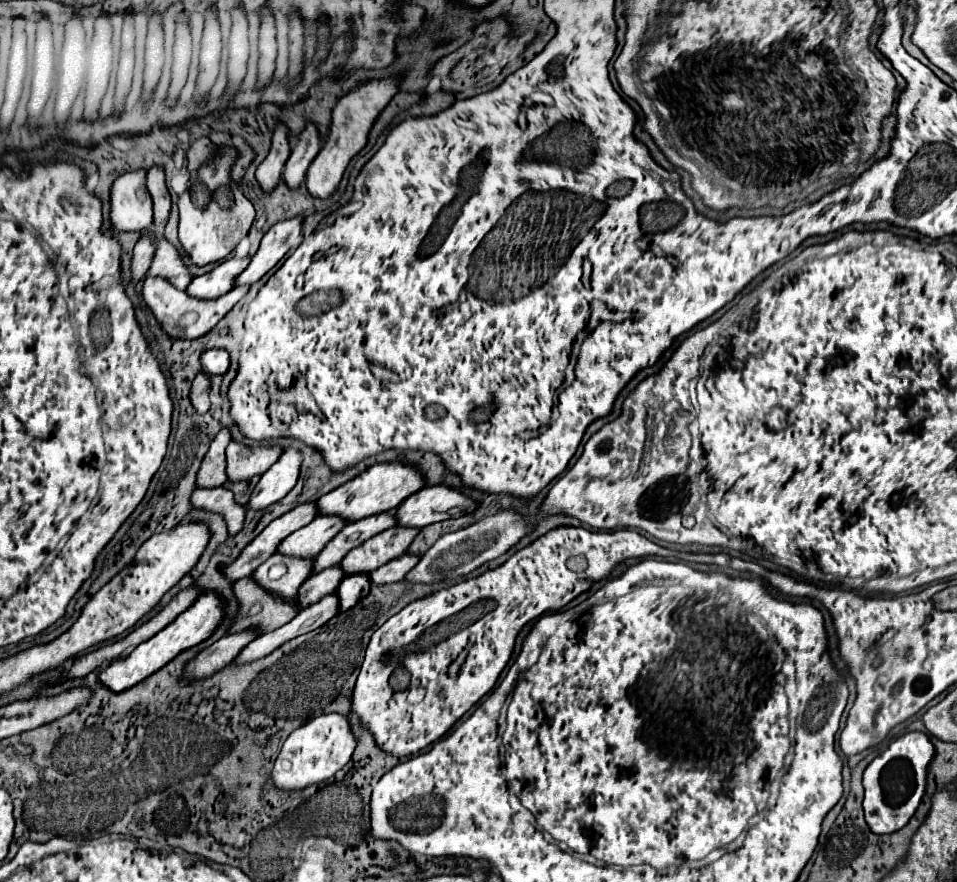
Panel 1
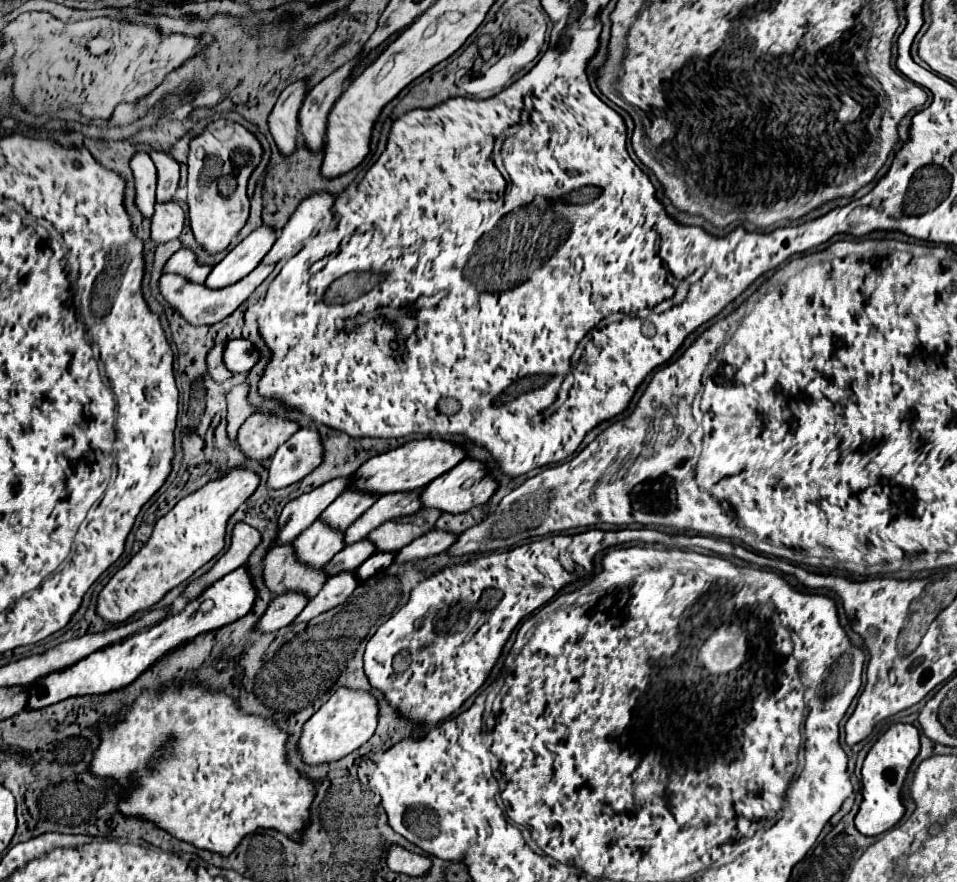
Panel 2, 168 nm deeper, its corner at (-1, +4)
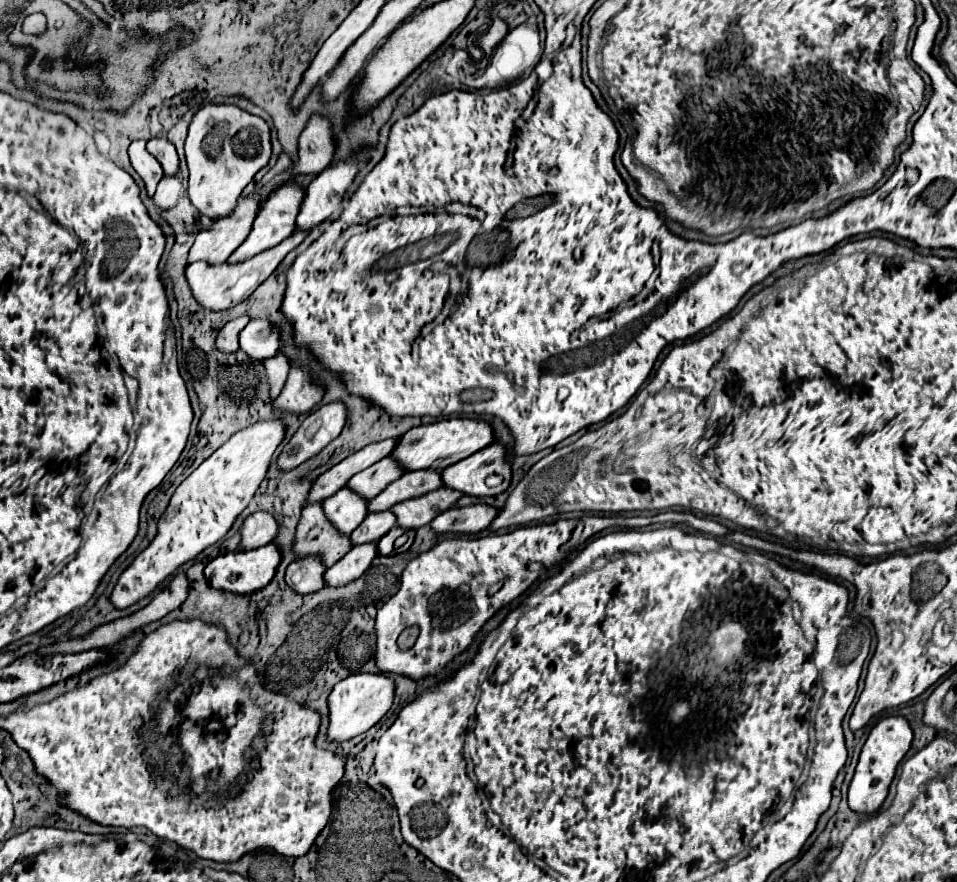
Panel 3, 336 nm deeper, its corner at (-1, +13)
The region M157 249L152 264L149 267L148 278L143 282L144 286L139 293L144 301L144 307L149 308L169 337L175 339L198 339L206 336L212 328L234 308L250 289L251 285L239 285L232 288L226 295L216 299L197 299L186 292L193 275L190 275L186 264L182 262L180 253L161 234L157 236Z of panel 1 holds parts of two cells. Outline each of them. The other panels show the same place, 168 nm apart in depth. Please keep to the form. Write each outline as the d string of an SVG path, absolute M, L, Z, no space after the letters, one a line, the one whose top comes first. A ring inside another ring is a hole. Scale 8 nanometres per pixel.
M161 234L157 236L157 249L152 264L147 272L152 277L162 277L176 286L176 289L186 292L193 275L190 275L186 264L182 262L180 253Z
M148 276L143 282L144 286L139 293L144 301L144 307L149 308L169 337L175 339L198 339L206 336L212 328L234 308L250 289L251 285L239 285L232 288L226 295L216 299L197 299L188 292L176 289L176 286L162 277Z

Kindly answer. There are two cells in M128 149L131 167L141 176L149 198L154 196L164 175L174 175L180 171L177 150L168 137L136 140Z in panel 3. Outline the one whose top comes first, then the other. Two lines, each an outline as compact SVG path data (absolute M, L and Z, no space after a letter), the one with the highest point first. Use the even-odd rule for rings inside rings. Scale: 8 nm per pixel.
M168 137L150 138L149 141L146 141L146 149L157 159L164 170L164 175L174 175L180 171L177 150Z
M145 140L131 142L128 149L131 167L133 167L134 171L141 176L141 180L145 183L146 193L149 198L152 198L159 185L159 181L161 181L161 178L164 176L164 170L161 168L159 162L157 162L157 159L155 159L146 149Z

